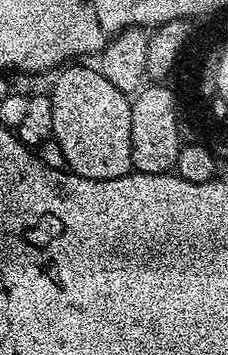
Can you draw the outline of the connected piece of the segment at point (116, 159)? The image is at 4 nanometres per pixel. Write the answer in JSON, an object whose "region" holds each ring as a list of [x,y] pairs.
{"region":[[[70,64],[61,71],[62,75],[54,82],[54,87],[48,90],[52,104],[52,132],[53,141],[60,144],[60,152],[64,152],[64,160],[69,173],[78,174],[81,178],[112,180],[122,178],[131,173],[132,160],[132,112],[131,99],[118,90],[115,84],[109,82],[101,69],[86,64]]]}

